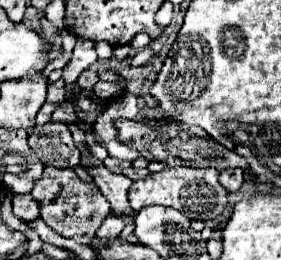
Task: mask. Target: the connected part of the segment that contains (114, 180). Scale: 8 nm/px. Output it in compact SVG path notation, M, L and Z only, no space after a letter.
M85 142L85 150L87 150L87 154L81 156L81 166L89 172L93 182L101 188L101 194L109 200L111 214L129 216L133 220L133 210L129 208L129 200L127 200L127 190L131 186L131 180L123 174L107 172L105 164L93 156L87 142Z

